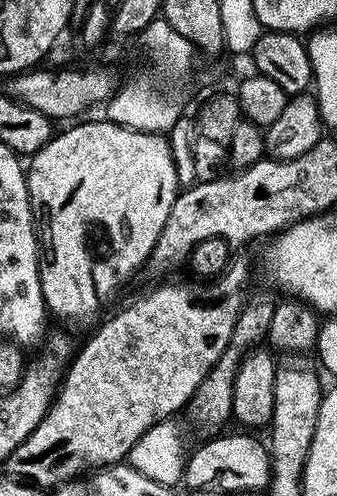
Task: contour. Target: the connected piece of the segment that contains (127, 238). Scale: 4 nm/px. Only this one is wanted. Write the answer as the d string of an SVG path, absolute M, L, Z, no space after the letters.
M101 120L101 122L81 122L81 123L80 123L80 122L81 122L81 121L78 121L78 122L77 122L77 123L76 123L76 124L73 124L73 125L77 125L77 124L78 124L78 126L73 126L73 127L71 127L71 128L70 128L70 130L65 130L65 131L63 131L63 132L62 132L62 134L61 134L61 131L60 131L60 132L57 132L57 133L54 133L54 135L53 135L53 138L52 138L52 139L51 139L51 141L50 141L50 142L49 142L49 143L47 143L47 145L45 145L45 147L44 147L44 148L42 148L42 150L41 150L41 151L40 151L40 152L39 152L39 153L38 153L38 154L35 154L35 155L32 155L32 157L30 157L30 158L29 158L29 159L28 159L28 162L27 162L27 188L28 188L28 189L29 189L29 203L30 203L30 204L31 204L31 212L32 212L32 213L33 213L33 221L34 221L34 223L35 223L35 229L36 229L36 232L37 232L37 248L38 248L38 251L39 251L39 269L40 269L40 272L41 272L41 291L42 291L42 292L43 292L43 296L44 296L44 297L45 297L45 304L46 304L46 307L48 307L48 309L49 309L49 310L50 310L50 311L52 311L52 313L53 313L53 310L54 310L54 312L55 312L55 313L57 313L57 314L58 314L58 316L59 316L59 317L61 317L61 318L89 318L89 317L91 317L91 316L92 316L92 314L93 314L93 313L95 313L95 312L96 312L96 310L97 310L97 309L99 309L99 308L100 308L100 306L101 306L101 298L109 298L109 297L111 297L111 296L112 296L112 294L113 294L113 293L115 293L115 292L116 292L116 290L117 290L117 289L119 289L119 288L120 288L120 286L121 286L121 285L123 285L123 284L124 284L124 282L125 282L125 281L127 281L127 280L128 280L128 278L129 278L129 277L131 277L131 276L132 276L132 274L133 274L133 273L135 273L135 272L136 272L136 270L138 270L138 271L140 271L140 270L141 270L141 269L142 269L142 266L143 266L143 265L144 265L144 263L145 263L145 261L146 261L146 259L148 259L148 258L149 258L149 254L150 254L150 253L151 253L151 252L152 252L152 250L153 250L153 248L154 248L154 246L155 246L155 240L157 240L157 239L158 239L158 238L159 238L159 232L163 232L163 224L167 224L167 216L168 216L168 215L169 215L169 213L170 213L170 212L171 212L171 204L175 204L175 200L176 200L176 199L177 199L177 196L178 196L178 193L179 193L179 185L178 185L178 182L177 182L177 178L176 178L176 166L175 166L175 160L173 160L173 159L172 159L172 148L171 148L171 147L169 147L169 139L168 139L168 137L166 137L166 135L165 135L165 134L164 134L164 133L153 133L153 132L151 132L151 131L141 131L141 130L133 130L133 129L132 129L132 128L131 128L131 127L125 127L125 126L121 126L121 125L120 125L120 124L119 124L119 123L113 123L113 122L111 122L111 121L108 121L108 120Z

